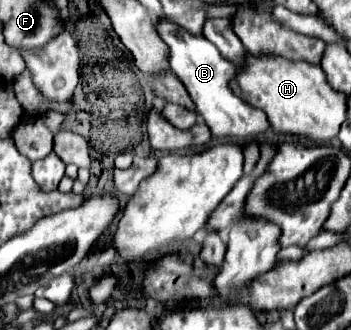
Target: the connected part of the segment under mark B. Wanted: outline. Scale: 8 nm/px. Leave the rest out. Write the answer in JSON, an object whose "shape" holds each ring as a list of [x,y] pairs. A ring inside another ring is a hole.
{"shape":[[[170,21],[156,23],[158,35],[166,45],[170,47],[170,69],[178,75],[178,79],[184,81],[192,101],[196,103],[198,115],[206,121],[214,137],[234,137],[238,141],[250,141],[258,139],[262,133],[270,129],[266,113],[260,109],[254,109],[246,101],[242,101],[230,87],[230,83],[236,77],[234,65],[230,61],[222,59],[218,49],[204,37],[190,37],[188,33],[182,33],[178,25],[170,25]]]}

